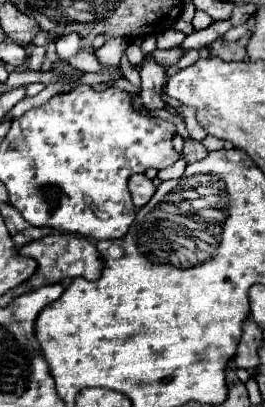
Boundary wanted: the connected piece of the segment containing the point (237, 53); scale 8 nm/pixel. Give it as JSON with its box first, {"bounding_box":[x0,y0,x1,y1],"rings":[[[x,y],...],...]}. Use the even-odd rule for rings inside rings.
{"bounding_box":[210,38,246,62],"rings":[[[218,38],[216,42],[210,44],[212,56],[222,58],[224,62],[240,62],[246,60],[246,44],[242,40],[236,42],[224,42],[222,38]]]}

